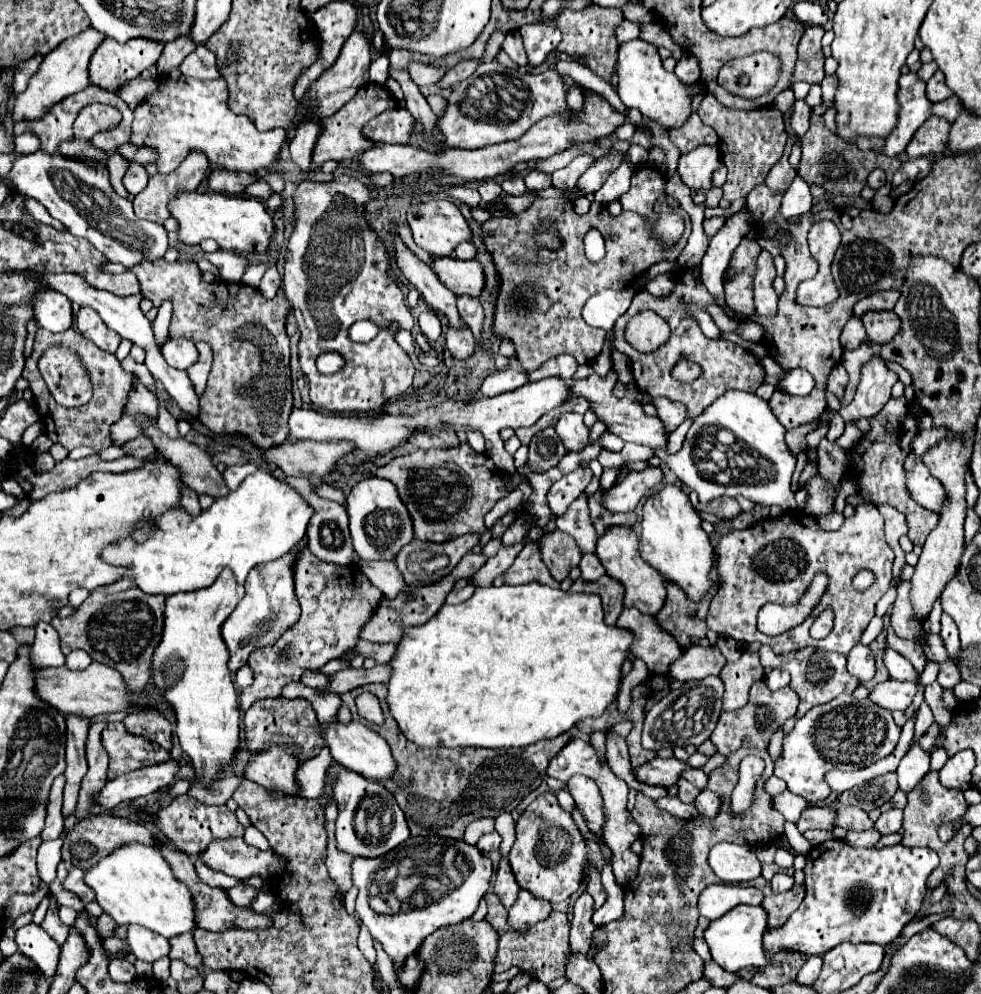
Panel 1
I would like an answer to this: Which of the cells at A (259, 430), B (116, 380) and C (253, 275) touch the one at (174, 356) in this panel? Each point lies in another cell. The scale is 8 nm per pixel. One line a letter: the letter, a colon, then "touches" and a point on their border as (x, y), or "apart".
A: touches (183, 339)
B: apart
C: apart

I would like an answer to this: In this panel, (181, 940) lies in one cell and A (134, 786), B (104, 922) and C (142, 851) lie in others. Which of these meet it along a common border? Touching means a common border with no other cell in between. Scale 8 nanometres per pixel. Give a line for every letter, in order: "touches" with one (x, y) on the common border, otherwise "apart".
A: apart
B: apart
C: touches (179, 933)

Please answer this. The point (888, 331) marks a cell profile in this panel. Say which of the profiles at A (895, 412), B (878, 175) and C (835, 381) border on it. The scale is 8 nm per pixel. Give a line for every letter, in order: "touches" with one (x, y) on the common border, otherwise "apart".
A: apart
B: apart
C: apart

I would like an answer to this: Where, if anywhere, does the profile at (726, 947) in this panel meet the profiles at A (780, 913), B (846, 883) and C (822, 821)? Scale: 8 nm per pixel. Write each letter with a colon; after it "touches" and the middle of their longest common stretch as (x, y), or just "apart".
A: touches (767, 915)
B: touches (761, 941)
C: apart

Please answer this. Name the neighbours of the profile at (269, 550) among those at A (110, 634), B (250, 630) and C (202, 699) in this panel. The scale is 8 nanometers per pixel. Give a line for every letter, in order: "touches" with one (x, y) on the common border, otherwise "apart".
A: touches (150, 595)
B: touches (271, 560)
C: touches (211, 584)

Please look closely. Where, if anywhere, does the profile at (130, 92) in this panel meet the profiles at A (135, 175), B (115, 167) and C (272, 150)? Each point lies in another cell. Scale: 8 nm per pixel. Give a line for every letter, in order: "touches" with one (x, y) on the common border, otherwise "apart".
A: apart
B: apart
C: touches (149, 94)

